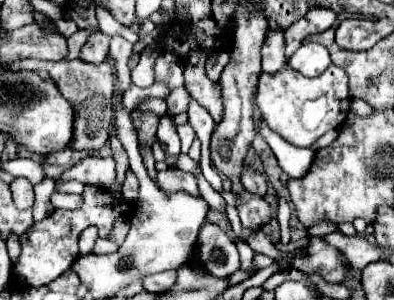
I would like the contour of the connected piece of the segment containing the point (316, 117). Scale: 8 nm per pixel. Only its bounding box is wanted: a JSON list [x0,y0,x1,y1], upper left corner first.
[257,65,349,147]

